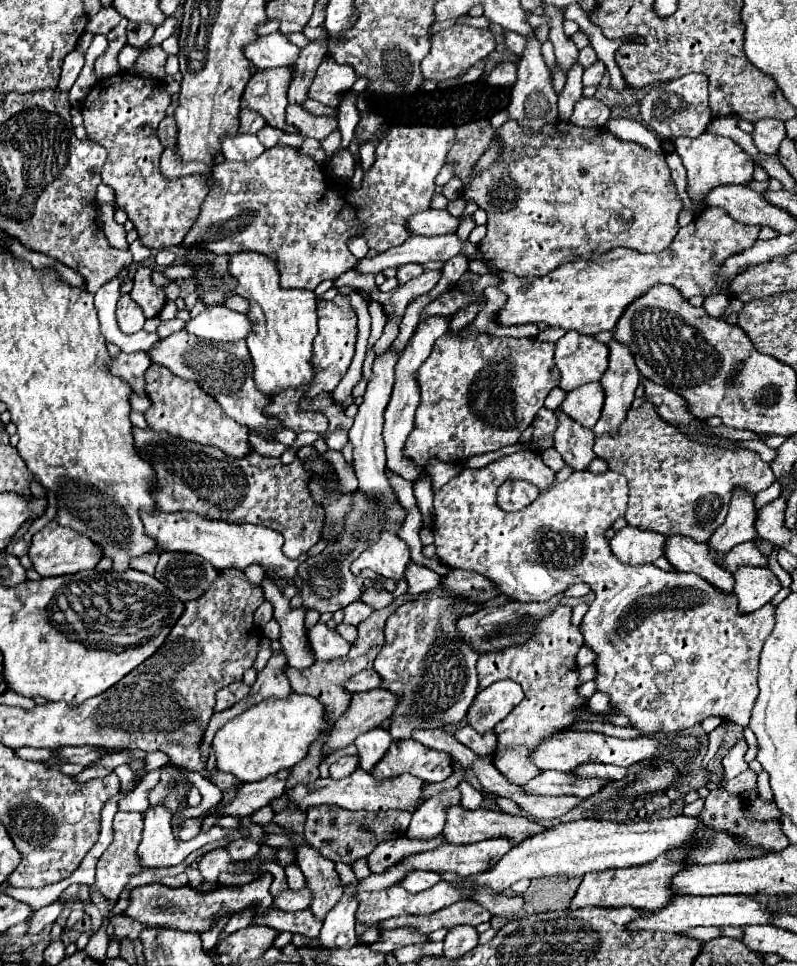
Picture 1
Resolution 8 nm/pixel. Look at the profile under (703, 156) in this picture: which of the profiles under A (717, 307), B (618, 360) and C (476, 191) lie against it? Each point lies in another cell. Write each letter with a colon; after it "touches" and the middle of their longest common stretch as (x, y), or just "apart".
A: apart
B: apart
C: touches (678, 218)

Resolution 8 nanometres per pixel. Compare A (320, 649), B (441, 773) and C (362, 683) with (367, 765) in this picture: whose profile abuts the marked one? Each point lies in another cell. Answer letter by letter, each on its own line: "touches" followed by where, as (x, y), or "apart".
A: apart
B: touches (381, 758)
C: apart

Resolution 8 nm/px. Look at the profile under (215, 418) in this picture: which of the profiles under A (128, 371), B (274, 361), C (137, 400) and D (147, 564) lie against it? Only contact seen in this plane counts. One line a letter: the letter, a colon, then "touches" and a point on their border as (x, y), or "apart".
A: touches (144, 379)
B: apart
C: touches (150, 404)
D: apart

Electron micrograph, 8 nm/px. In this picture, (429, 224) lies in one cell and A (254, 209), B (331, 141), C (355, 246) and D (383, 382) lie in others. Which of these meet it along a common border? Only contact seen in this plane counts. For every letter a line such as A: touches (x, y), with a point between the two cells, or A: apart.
A: touches (411, 217)
B: apart
C: apart
D: apart

